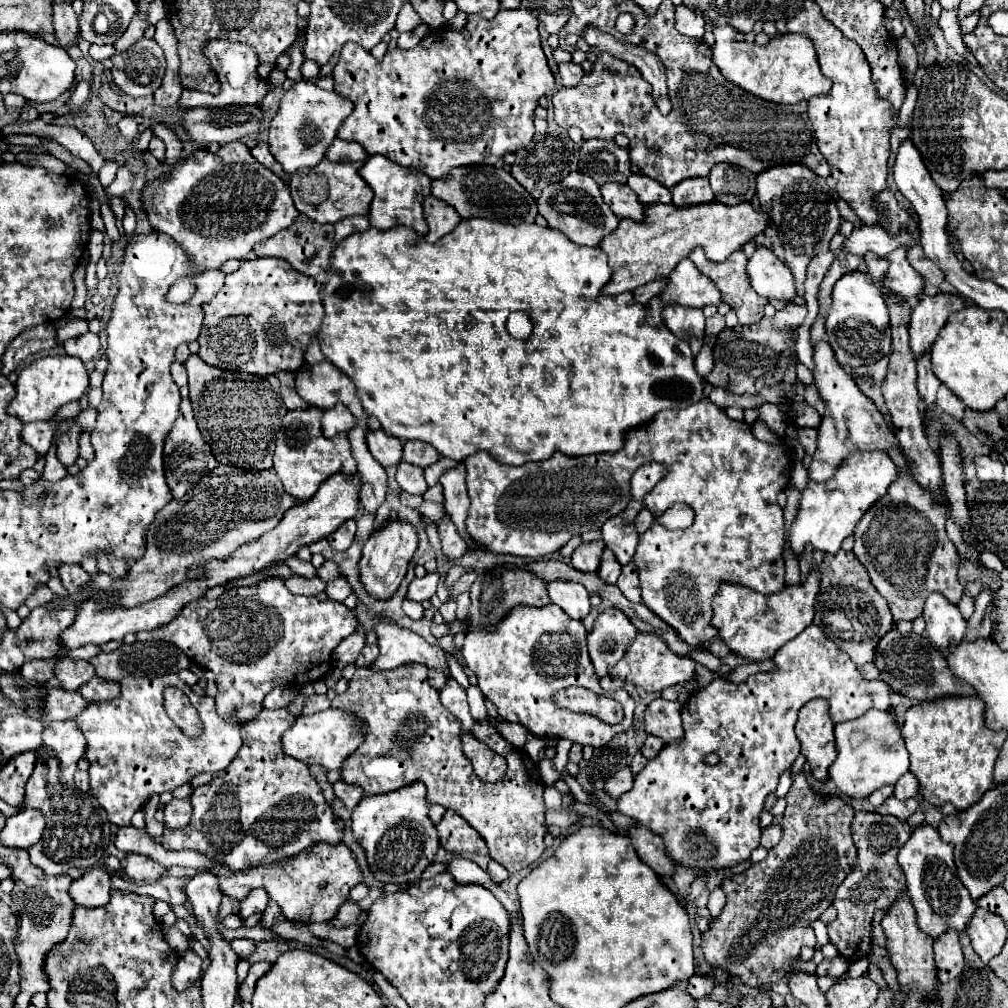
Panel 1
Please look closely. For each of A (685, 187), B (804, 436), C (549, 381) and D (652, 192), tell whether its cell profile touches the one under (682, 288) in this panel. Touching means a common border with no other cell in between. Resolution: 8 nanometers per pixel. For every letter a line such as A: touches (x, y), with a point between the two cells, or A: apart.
A: apart
B: apart
C: touches (650, 322)
D: apart

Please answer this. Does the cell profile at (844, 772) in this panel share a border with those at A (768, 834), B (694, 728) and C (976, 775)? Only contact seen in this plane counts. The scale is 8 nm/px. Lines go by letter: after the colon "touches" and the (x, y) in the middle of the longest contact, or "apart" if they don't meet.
A: apart
B: touches (861, 715)
C: touches (906, 750)

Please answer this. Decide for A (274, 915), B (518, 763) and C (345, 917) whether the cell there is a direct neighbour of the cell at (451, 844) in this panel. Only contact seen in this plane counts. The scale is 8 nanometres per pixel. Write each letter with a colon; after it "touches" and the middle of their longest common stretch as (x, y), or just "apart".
A: apart
B: touches (471, 826)
C: apart

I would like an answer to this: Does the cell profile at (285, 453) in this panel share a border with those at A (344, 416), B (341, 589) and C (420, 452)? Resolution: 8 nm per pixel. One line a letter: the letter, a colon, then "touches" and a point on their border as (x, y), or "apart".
A: touches (322, 429)
B: apart
C: apart

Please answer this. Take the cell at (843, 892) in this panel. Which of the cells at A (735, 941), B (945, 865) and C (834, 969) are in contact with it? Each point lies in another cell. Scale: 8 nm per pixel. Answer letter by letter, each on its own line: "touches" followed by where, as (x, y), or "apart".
A: touches (856, 857)
B: touches (899, 861)
C: touches (844, 958)

